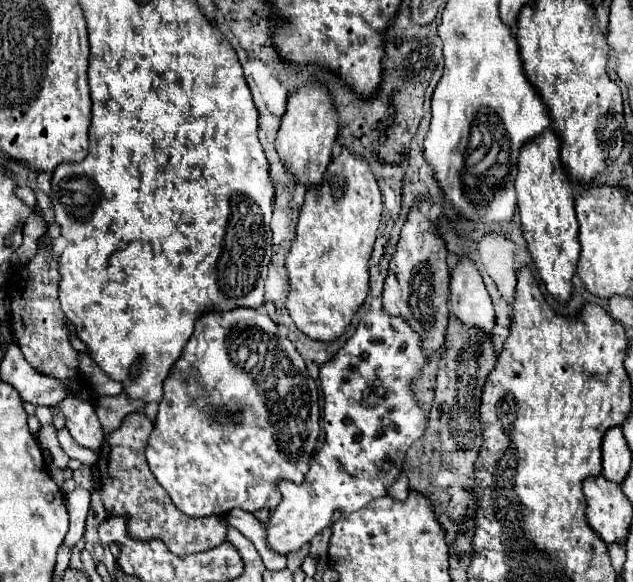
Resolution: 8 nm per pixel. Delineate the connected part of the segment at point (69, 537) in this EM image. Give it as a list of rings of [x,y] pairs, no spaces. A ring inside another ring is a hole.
[[[76,488],[72,494],[68,494],[66,508],[70,514],[70,530],[68,530],[62,546],[74,548],[76,542],[84,534],[84,520],[86,520],[88,508],[90,508],[90,492],[84,488]]]

